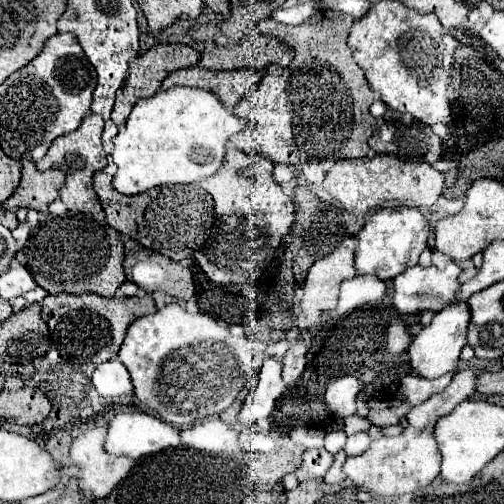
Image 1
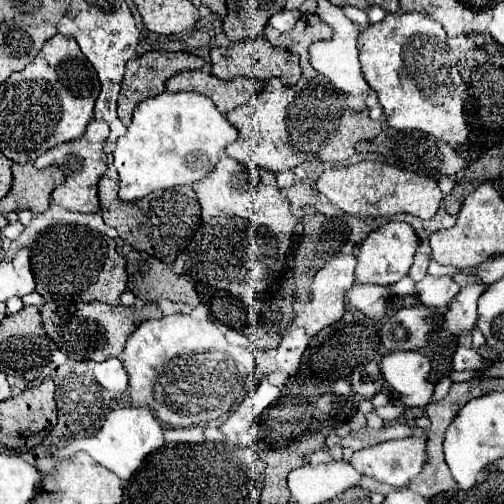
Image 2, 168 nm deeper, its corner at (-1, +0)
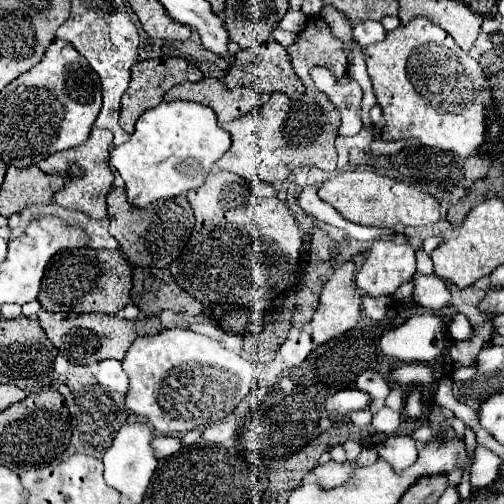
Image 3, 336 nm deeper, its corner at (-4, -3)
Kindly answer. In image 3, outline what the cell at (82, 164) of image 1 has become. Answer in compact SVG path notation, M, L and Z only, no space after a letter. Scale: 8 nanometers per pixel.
M93 128L91 136L85 144L75 146L71 150L63 150L57 154L51 154L49 158L41 160L37 166L47 174L61 174L65 178L65 188L59 190L53 198L59 206L69 210L79 210L95 220L107 218L107 204L105 196L109 188L113 186L113 172L109 168L109 142L113 140L113 134L103 128Z

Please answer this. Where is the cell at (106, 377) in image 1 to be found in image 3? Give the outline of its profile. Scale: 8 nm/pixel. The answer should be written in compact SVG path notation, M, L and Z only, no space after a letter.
M101 360L99 362L99 372L97 372L97 382L113 392L127 392L129 378L125 376L125 370L119 360Z

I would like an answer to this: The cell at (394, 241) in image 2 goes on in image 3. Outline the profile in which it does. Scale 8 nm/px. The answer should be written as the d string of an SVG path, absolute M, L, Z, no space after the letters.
M375 240L357 274L357 286L371 296L393 294L415 274L417 258L411 244Z

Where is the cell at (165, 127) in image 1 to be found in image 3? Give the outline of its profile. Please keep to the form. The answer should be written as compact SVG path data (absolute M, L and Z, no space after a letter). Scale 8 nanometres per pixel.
M185 100L161 102L147 110L135 124L131 138L111 150L111 166L125 180L127 200L143 208L157 198L185 194L201 186L211 166L231 148L231 136L221 128L209 106Z

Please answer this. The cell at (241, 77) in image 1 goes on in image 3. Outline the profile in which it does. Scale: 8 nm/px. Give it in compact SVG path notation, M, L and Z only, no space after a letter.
M203 78L199 82L181 82L173 86L165 100L191 100L215 110L219 122L229 122L249 114L261 106L261 96L253 88L229 90L217 78Z

